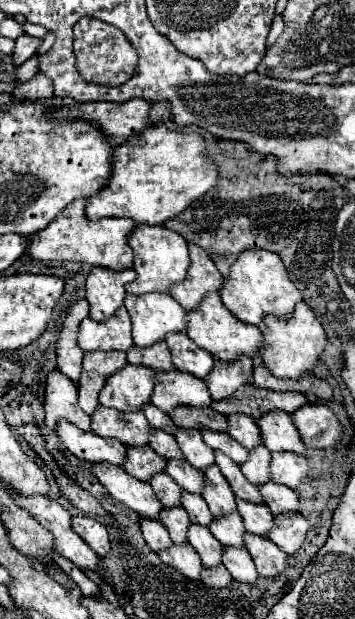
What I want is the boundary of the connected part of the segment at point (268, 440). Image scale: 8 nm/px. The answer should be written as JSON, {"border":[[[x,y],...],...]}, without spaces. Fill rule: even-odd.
{"border":[[[270,412],[270,416],[262,416],[256,420],[264,438],[264,446],[270,452],[294,452],[306,456],[306,446],[294,428],[292,416],[282,416],[282,412]]]}

